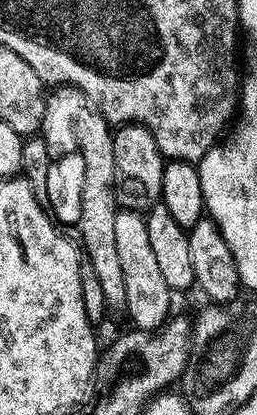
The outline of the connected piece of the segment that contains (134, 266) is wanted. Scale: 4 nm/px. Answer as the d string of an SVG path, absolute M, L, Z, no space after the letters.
M118 210L115 217L115 245L119 248L119 262L123 268L123 286L127 289L125 311L133 318L132 326L143 331L156 331L170 318L169 298L171 292L163 273L155 261L151 241L147 241L145 215L135 210Z

